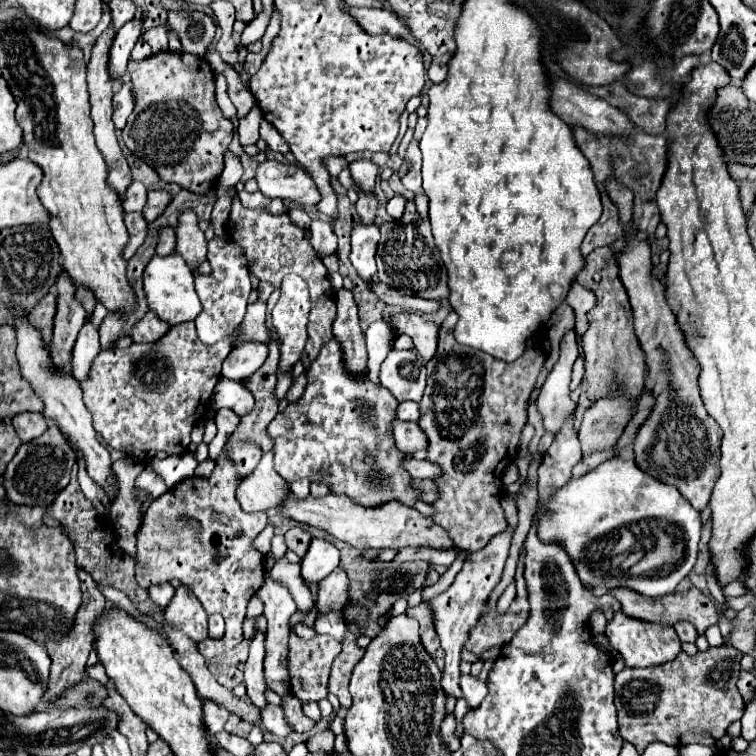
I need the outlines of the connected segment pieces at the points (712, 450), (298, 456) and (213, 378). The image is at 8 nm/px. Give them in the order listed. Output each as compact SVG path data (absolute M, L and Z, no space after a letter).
M634 233L626 235L628 245L618 259L620 279L628 289L630 305L634 309L634 329L642 351L646 353L648 377L654 381L652 397L654 409L640 425L632 443L636 465L650 477L678 487L678 491L702 511L720 475L720 427L708 415L698 391L698 363L684 345L684 337L676 325L676 315L664 299L664 285L650 275L650 245L638 241Z
M332 337L324 343L318 357L306 369L308 387L304 395L290 403L284 411L280 411L272 423L268 425L268 435L274 439L274 467L288 481L308 479L320 481L330 487L334 495L346 495L354 503L364 507L378 507L380 503L388 503L388 499L396 499L406 507L414 507L420 501L420 491L414 487L414 477L404 469L404 461L412 455L402 453L392 439L392 421L396 419L398 401L392 393L380 385L370 381L366 375L352 375L344 365L344 353L340 343Z
M194 321L170 327L170 331L156 343L134 343L128 349L100 351L92 363L90 377L80 383L84 391L84 405L94 417L94 429L102 435L104 443L122 451L126 457L134 457L140 463L148 461L148 455L166 451L168 455L182 455L190 445L192 427L202 421L212 403L214 385L220 379L222 361L228 357L238 331L216 345L204 345L194 329Z

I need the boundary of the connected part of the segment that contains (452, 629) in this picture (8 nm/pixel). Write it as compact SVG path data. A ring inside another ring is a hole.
M508 525L506 531L502 531L500 535L494 535L486 547L482 547L476 553L470 553L468 561L464 563L462 571L456 575L454 583L444 593L440 593L438 597L428 601L432 611L434 611L436 633L440 637L442 649L446 651L446 667L442 671L442 687L448 695L462 697L460 687L458 687L462 649L464 649L464 643L468 641L468 631L472 631L472 627L478 623L478 617L482 615L482 609L484 609L484 603L486 603L490 591L500 583L502 569L504 569L504 563L508 559L512 537L514 537L514 527Z

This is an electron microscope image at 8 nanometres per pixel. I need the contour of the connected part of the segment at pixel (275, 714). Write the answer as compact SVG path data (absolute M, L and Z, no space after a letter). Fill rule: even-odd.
M268 703L268 707L264 707L264 711L260 711L262 715L262 725L270 731L270 733L274 733L274 735L278 735L278 737L286 737L288 733L292 733L292 729L290 729L290 725L284 721L284 715L282 715L282 707L280 705L272 705L272 703Z

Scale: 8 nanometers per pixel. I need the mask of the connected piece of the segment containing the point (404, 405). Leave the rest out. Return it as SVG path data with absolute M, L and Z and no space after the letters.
M402 401L402 403L400 403L400 407L398 407L398 419L418 421L418 417L420 417L418 403L412 403L412 401Z

